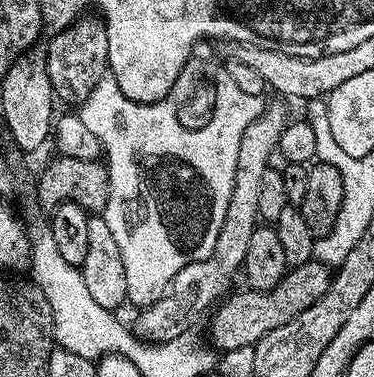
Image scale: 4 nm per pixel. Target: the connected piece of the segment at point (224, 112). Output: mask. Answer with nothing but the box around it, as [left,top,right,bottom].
[77,55,265,307]

